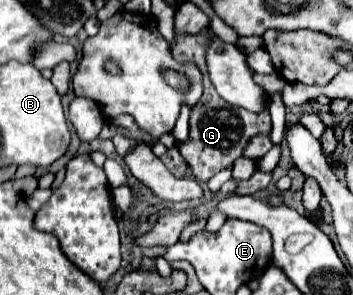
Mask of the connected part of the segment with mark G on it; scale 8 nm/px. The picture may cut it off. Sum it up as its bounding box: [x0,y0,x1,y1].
[179,73,271,181]

